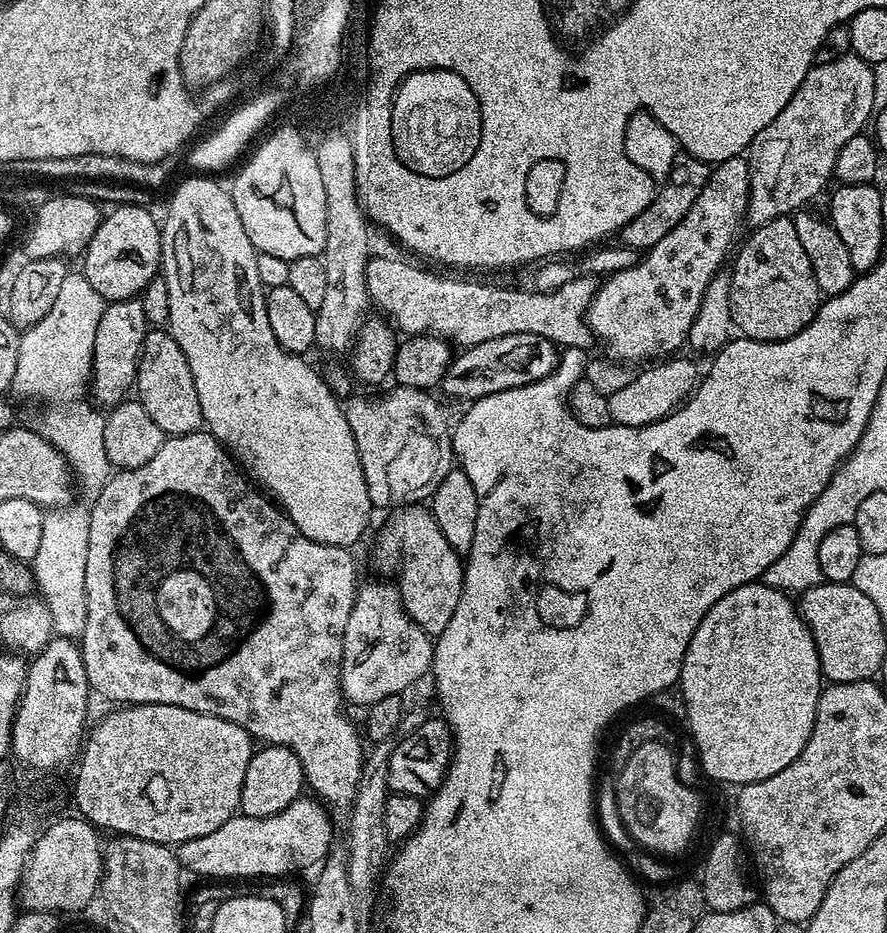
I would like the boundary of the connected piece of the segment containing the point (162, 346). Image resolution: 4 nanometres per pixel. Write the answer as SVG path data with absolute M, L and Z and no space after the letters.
M149 330L144 335L134 392L146 414L158 422L165 437L201 431L204 419L202 406L198 406L198 390L194 390L194 374L190 374L190 362L186 362L186 354L182 354L182 346L178 346L171 332Z

